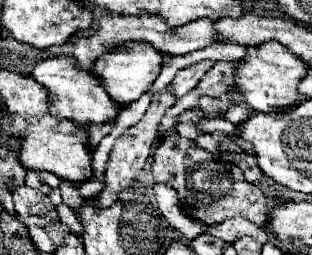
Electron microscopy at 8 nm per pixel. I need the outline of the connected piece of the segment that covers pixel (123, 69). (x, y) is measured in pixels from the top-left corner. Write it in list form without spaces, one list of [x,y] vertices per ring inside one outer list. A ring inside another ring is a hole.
[[[123,43],[119,47],[107,51],[105,55],[101,55],[95,61],[93,73],[105,83],[105,89],[113,101],[117,101],[121,105],[129,105],[133,101],[137,101],[143,93],[149,91],[149,87],[155,83],[155,79],[161,71],[161,63],[163,63],[163,55],[159,51],[155,51],[151,45]]]

